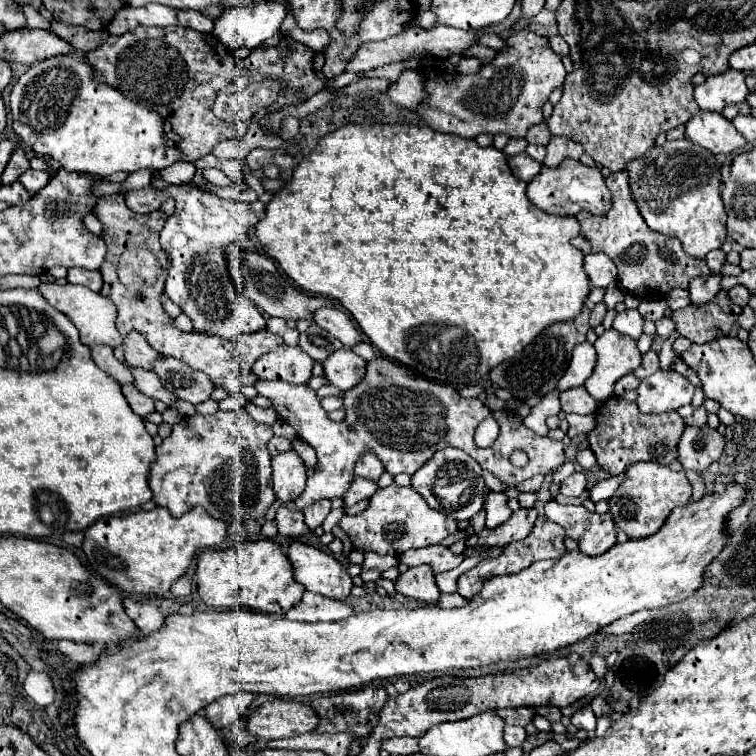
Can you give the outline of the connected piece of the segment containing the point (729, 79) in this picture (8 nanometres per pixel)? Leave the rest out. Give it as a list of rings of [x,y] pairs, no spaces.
[[[729,70],[721,76],[709,76],[703,84],[695,88],[695,100],[701,110],[721,112],[725,104],[743,102],[749,94],[745,84],[745,74],[739,70]]]

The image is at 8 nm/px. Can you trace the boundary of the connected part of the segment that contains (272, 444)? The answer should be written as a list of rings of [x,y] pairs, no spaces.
[[[273,436],[269,442],[267,442],[267,450],[271,456],[277,456],[281,452],[287,452],[291,448],[291,442],[287,438],[279,438],[279,436]]]

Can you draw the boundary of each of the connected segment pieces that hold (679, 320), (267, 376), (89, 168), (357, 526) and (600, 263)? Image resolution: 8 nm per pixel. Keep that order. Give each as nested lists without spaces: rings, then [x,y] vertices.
[[[725,290],[717,292],[713,302],[705,302],[705,306],[693,306],[673,310],[671,318],[687,340],[693,344],[705,344],[719,336],[729,336],[737,324],[737,316],[741,308],[731,302]]]
[[[282,344],[260,357],[252,367],[259,380],[283,380],[291,384],[307,384],[311,378],[313,358],[299,346]]]
[[[57,56],[31,64],[11,90],[11,114],[13,130],[19,134],[19,138],[33,152],[57,160],[67,172],[107,178],[113,172],[131,174],[135,170],[163,170],[179,156],[175,148],[167,148],[163,144],[163,118],[159,114],[141,104],[125,100],[113,86],[97,82],[93,68],[83,60],[75,60],[73,56]]]
[[[391,484],[387,488],[379,488],[371,498],[369,506],[355,516],[343,516],[339,526],[349,534],[353,546],[367,548],[377,554],[403,554],[409,548],[425,548],[433,544],[441,544],[449,534],[455,534],[457,520],[433,510],[427,502],[411,488]]]
[[[587,254],[585,256],[585,272],[589,276],[591,286],[607,288],[617,280],[617,268],[607,254]]]

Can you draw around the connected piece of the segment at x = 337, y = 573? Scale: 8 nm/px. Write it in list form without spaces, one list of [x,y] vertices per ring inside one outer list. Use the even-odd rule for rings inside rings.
[[[291,542],[287,558],[293,572],[297,572],[297,582],[301,582],[307,590],[333,600],[345,600],[351,594],[351,576],[331,554],[325,554],[309,544]]]

